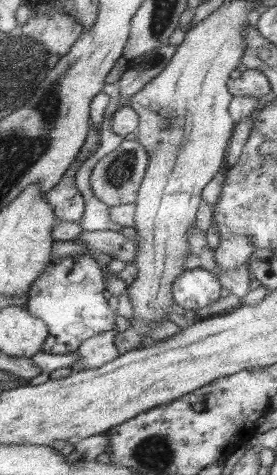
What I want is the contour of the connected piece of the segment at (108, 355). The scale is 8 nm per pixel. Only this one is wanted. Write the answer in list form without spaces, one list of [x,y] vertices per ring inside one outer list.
[[[113,329],[84,340],[78,346],[80,358],[74,362],[73,371],[99,368],[115,360],[120,355],[114,343],[114,336],[117,333],[118,331]]]

